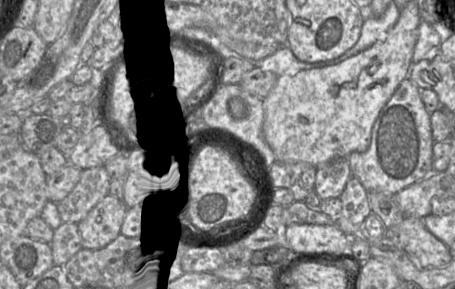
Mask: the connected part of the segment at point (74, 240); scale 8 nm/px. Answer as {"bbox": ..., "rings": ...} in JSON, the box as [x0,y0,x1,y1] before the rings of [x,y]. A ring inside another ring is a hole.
{"bbox":[50,222,82,265],"rings":[[[62,222],[53,231],[50,247],[53,264],[65,265],[82,248],[78,224],[74,222]]]}

